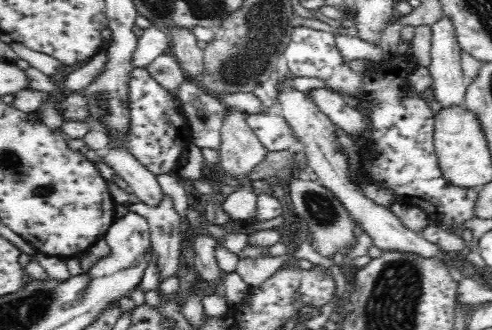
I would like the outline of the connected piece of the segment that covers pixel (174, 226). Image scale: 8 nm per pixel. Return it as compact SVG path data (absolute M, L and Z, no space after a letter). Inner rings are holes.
M163 193L161 202L155 206L140 202L128 205L128 208L143 216L148 223L151 248L158 254L160 282L175 276L180 266L180 243L185 221L175 211L172 199Z

